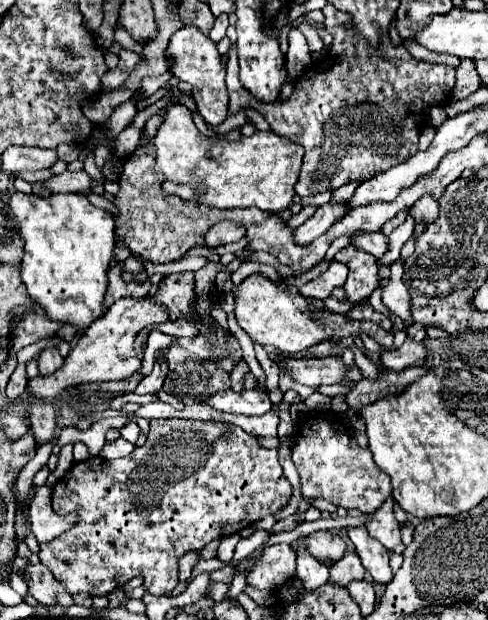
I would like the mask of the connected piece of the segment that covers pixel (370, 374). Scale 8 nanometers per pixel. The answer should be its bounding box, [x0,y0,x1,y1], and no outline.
[350,345,382,379]

